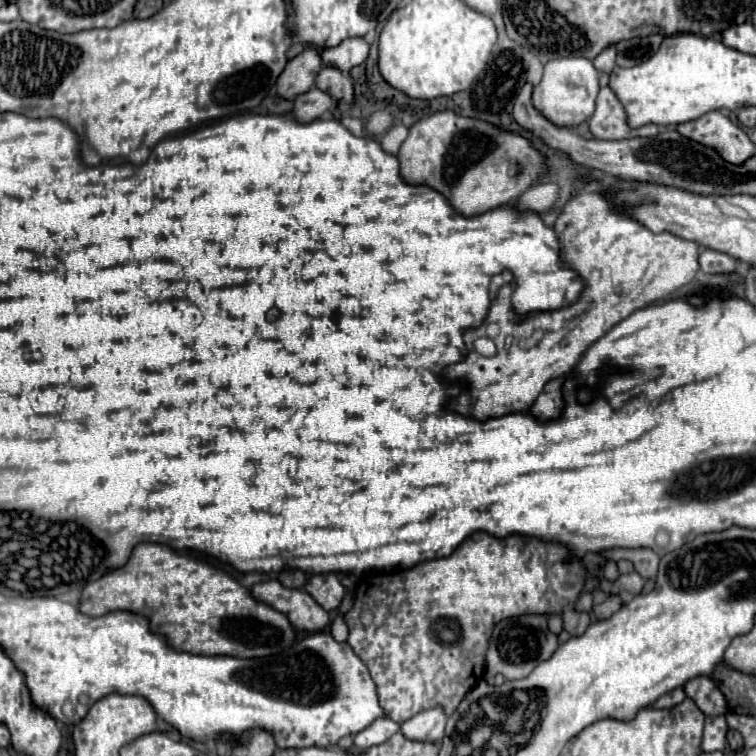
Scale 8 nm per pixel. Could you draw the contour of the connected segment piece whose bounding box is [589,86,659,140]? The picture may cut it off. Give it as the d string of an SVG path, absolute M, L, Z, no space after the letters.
M603 86L597 96L595 114L589 118L589 130L597 140L623 140L637 136L655 136L659 132L657 124L645 124L631 128L627 124L627 114L619 98L609 86Z

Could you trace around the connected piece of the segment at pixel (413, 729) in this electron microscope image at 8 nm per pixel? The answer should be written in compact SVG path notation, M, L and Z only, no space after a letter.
M441 706L429 708L419 712L417 716L413 716L411 720L407 720L401 726L401 732L411 738L411 740L427 740L427 742L435 742L443 738L445 732L445 724L447 724L447 714Z

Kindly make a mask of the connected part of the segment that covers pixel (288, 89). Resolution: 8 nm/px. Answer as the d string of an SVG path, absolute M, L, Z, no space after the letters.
M307 46L301 54L291 58L277 80L277 94L283 98L293 100L295 96L311 90L315 86L315 76L319 74L323 60L319 50Z

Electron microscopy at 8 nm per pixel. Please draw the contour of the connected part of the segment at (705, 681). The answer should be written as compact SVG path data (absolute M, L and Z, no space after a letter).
M693 678L685 684L685 692L691 700L695 700L695 704L699 706L699 710L703 714L723 714L727 712L727 702L725 696L719 692L717 684L711 678Z

